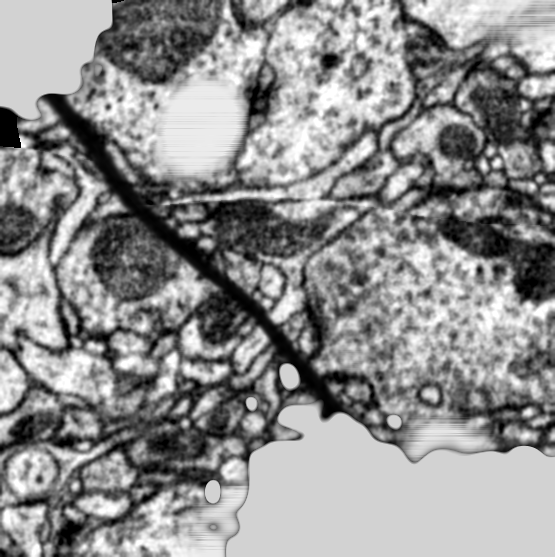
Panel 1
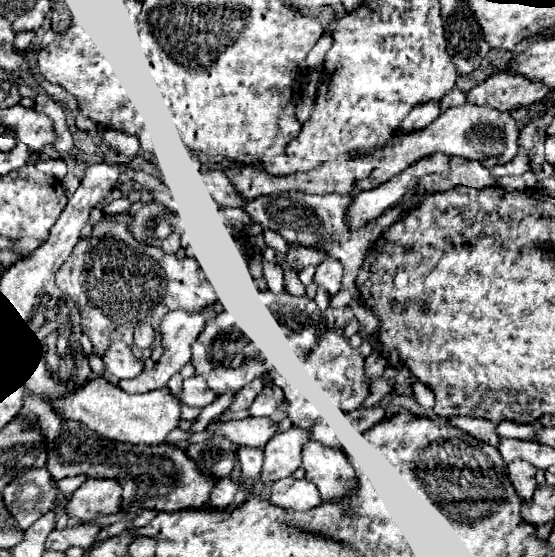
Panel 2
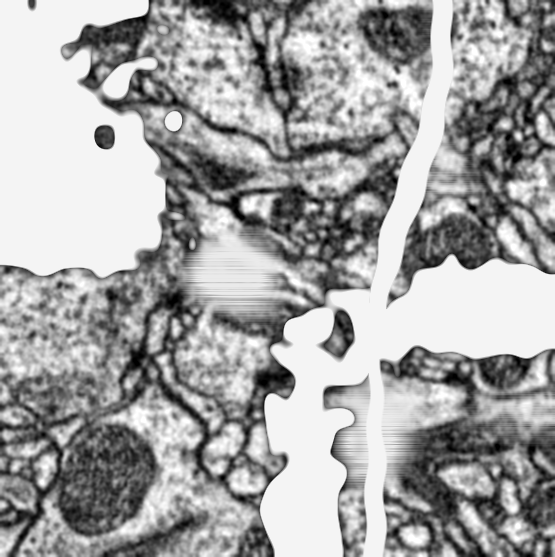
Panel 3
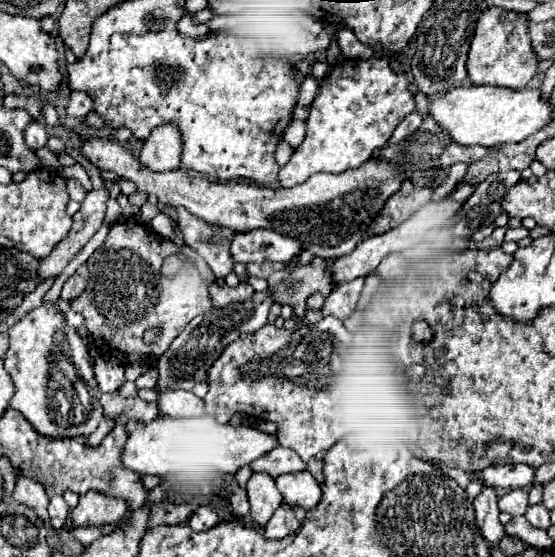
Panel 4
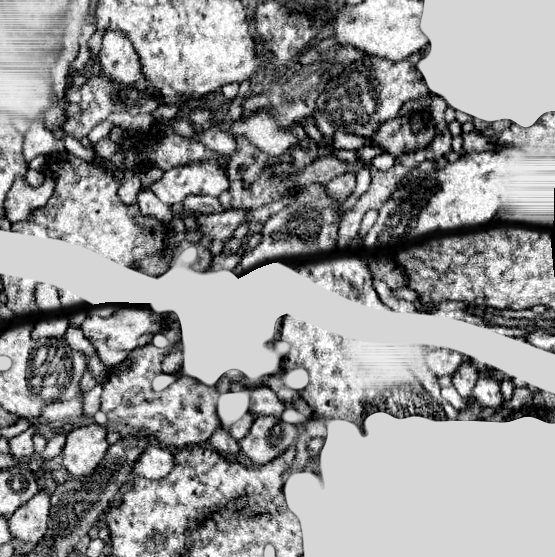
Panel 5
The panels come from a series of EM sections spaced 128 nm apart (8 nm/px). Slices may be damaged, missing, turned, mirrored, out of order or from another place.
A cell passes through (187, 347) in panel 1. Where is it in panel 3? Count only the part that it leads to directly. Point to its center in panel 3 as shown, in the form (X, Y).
(254, 333)

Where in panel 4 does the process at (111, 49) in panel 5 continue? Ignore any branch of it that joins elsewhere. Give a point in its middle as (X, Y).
(160, 152)

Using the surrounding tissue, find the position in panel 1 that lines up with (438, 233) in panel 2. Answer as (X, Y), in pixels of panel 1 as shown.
(388, 237)

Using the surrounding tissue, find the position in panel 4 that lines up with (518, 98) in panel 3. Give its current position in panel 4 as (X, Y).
(65, 126)

